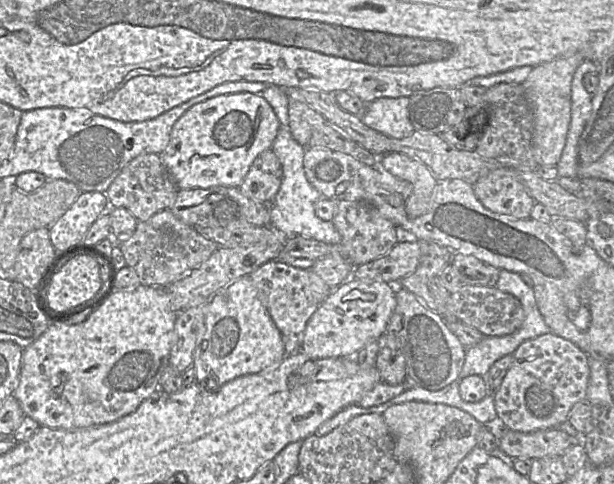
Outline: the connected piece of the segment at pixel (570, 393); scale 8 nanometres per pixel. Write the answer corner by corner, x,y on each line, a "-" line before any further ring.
553,332
521,343
513,352
513,361
494,393
498,425
530,433
557,428
566,422
573,405
586,400
589,359
589,355
578,346

